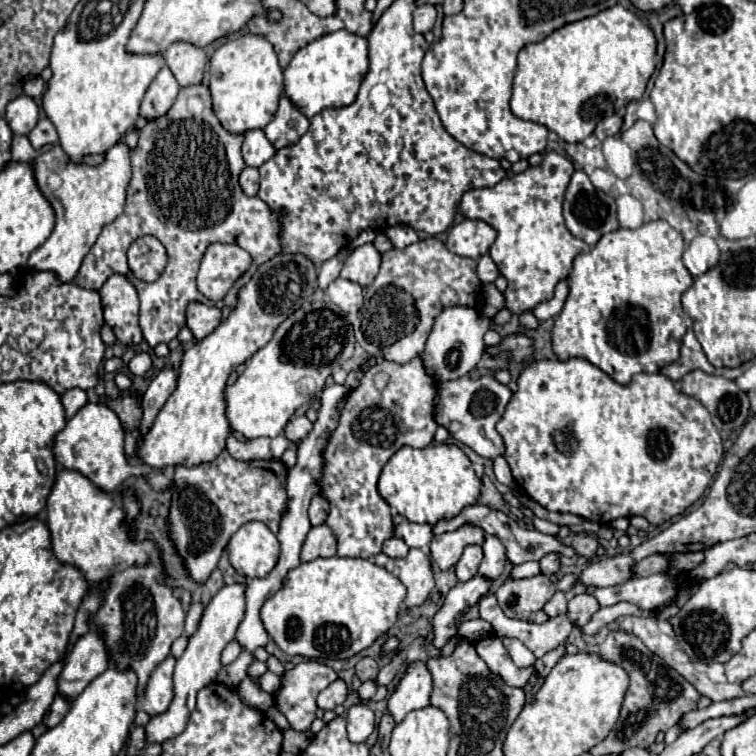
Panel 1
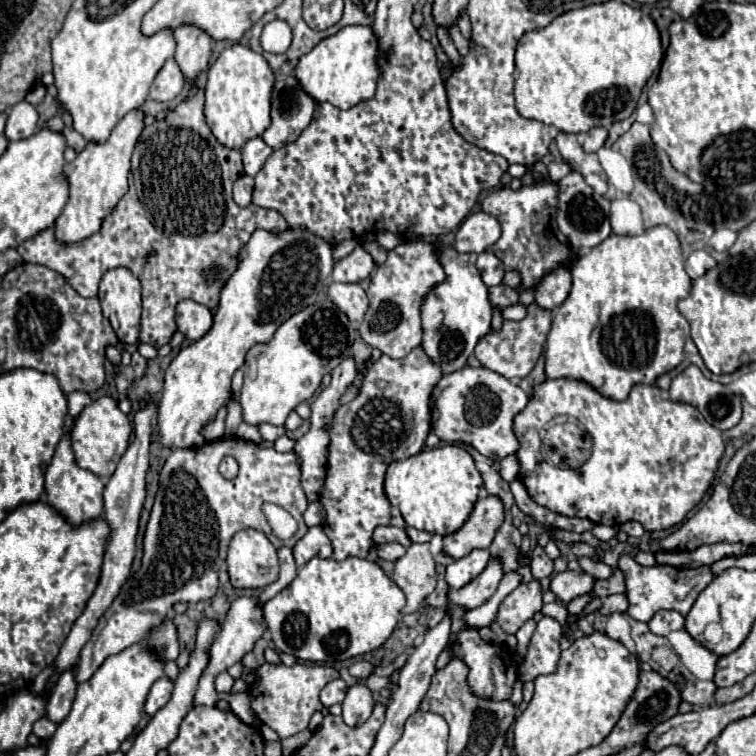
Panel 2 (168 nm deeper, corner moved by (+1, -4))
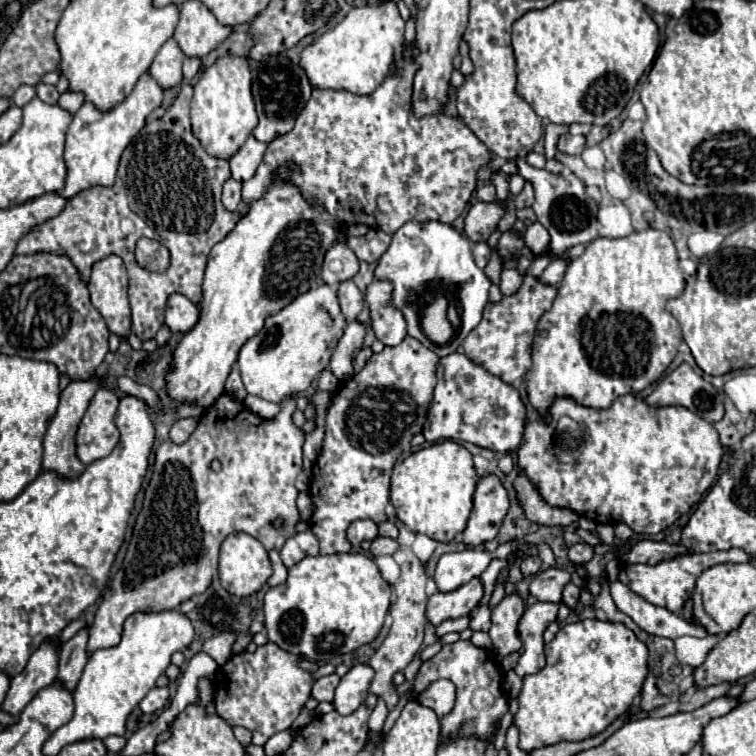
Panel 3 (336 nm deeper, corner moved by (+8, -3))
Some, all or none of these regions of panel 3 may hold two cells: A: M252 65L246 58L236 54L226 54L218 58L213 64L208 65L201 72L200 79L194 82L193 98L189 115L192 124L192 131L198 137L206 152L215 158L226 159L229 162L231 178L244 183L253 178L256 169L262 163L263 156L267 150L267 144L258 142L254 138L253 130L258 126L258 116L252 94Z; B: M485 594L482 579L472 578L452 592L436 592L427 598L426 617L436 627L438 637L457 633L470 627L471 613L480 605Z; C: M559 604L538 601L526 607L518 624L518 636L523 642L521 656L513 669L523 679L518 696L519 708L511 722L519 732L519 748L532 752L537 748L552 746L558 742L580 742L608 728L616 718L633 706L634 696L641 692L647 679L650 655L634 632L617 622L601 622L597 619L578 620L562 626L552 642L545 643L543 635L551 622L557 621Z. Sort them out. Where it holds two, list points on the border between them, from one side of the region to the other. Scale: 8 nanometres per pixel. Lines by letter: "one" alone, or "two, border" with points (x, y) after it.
A: two, border (252, 135), (240, 147), (227, 159)
B: two, border (470, 615), (448, 618), (436, 627)
C: two, border (545, 643), (545, 664), (537, 672), (525, 675), (522, 678)

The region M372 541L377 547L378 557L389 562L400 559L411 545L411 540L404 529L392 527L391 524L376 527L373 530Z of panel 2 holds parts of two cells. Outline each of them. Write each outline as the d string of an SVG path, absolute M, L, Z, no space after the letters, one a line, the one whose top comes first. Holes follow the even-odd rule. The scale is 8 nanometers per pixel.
M391 524L376 527L376 529L373 530L372 541L375 546L387 542L401 543L401 545L406 548L409 548L409 545L411 545L411 540L409 540L409 536L407 536L404 529L394 526L392 527Z
M397 542L382 543L382 545L376 545L376 547L378 557L389 562L397 561L407 552L407 548Z

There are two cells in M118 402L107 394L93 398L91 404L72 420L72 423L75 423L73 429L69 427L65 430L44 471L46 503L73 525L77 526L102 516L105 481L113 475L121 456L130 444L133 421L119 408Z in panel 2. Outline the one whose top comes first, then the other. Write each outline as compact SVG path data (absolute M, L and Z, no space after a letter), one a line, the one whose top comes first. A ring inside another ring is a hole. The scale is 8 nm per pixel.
M107 394L93 398L91 404L72 420L75 423L73 429L68 429L77 465L88 469L104 481L113 475L121 456L128 449L129 436L133 430L133 421L119 408L118 402Z
M65 430L63 437L57 443L55 454L44 472L44 499L46 503L53 506L58 513L64 515L73 525L77 526L84 523L84 521L102 516L105 481L88 469L83 469L77 465L69 430Z

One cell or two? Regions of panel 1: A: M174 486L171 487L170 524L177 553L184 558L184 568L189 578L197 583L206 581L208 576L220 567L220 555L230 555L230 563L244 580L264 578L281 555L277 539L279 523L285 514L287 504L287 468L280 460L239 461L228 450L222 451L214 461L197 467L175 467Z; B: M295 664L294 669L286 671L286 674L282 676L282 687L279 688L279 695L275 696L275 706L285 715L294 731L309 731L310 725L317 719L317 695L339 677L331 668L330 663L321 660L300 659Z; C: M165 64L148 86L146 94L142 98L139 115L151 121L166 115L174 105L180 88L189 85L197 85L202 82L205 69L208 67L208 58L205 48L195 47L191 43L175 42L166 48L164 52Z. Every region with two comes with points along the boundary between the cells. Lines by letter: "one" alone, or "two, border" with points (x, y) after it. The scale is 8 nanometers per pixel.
A: two, border (276, 534), (260, 520), (252, 519), (243, 524), (228, 539), (225, 554)
B: one
C: two, border (165, 63), (172, 75), (180, 87)

